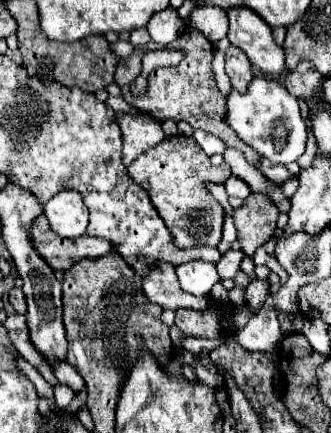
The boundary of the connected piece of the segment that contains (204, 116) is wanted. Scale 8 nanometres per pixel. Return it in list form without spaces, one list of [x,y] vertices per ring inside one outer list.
[[[187,25],[187,33],[189,35],[181,35],[177,39],[179,45],[175,45],[175,49],[183,49],[185,51],[185,59],[179,63],[179,67],[175,69],[155,69],[155,73],[151,73],[149,77],[149,89],[143,97],[131,97],[131,93],[121,93],[121,97],[135,109],[151,115],[151,117],[159,117],[161,121],[165,119],[175,119],[175,121],[187,121],[193,129],[203,129],[207,133],[213,133],[215,137],[219,137],[227,147],[235,147],[239,151],[243,151],[245,159],[253,165],[259,167],[259,159],[261,155],[255,153],[249,145],[243,145],[243,141],[239,141],[239,137],[235,137],[235,133],[231,131],[229,125],[223,125],[223,105],[225,105],[225,97],[221,95],[221,91],[215,85],[215,77],[211,71],[211,59],[213,59],[213,45],[209,43],[209,39],[205,39],[205,35],[199,29],[193,29],[191,25]]]

